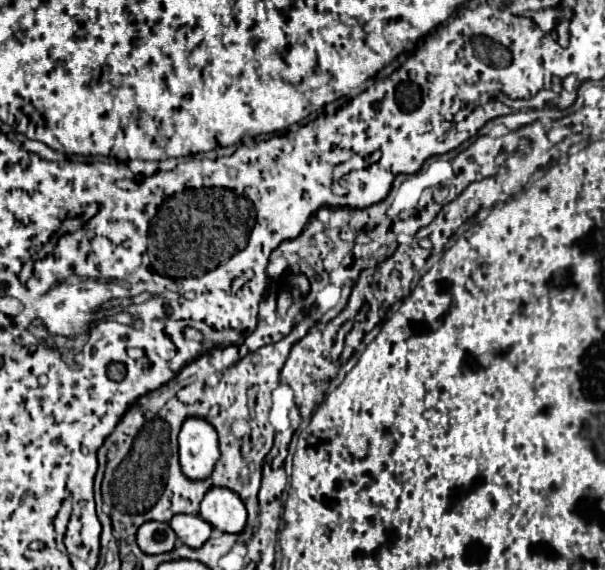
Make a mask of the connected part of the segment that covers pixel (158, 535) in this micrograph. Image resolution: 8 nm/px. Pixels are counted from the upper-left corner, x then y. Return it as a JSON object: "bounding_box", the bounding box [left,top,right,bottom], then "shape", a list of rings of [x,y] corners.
{"bounding_box":[138,522,176,554],"shape":[[[146,522],[138,530],[138,546],[144,554],[164,554],[172,552],[176,534],[170,524],[164,522]]]}

